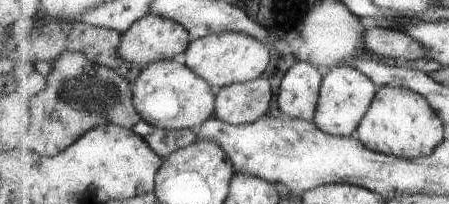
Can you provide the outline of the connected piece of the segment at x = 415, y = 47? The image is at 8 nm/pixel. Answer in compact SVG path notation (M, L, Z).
M376 27L370 29L365 37L364 45L369 51L383 55L386 58L408 59L419 61L431 60L427 46L403 30L395 28Z

